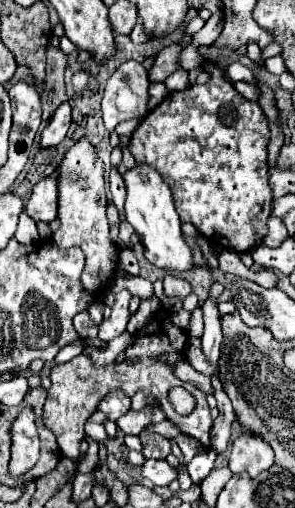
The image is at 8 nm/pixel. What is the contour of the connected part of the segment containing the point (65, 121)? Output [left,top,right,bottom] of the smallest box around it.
[41,101,71,147]

